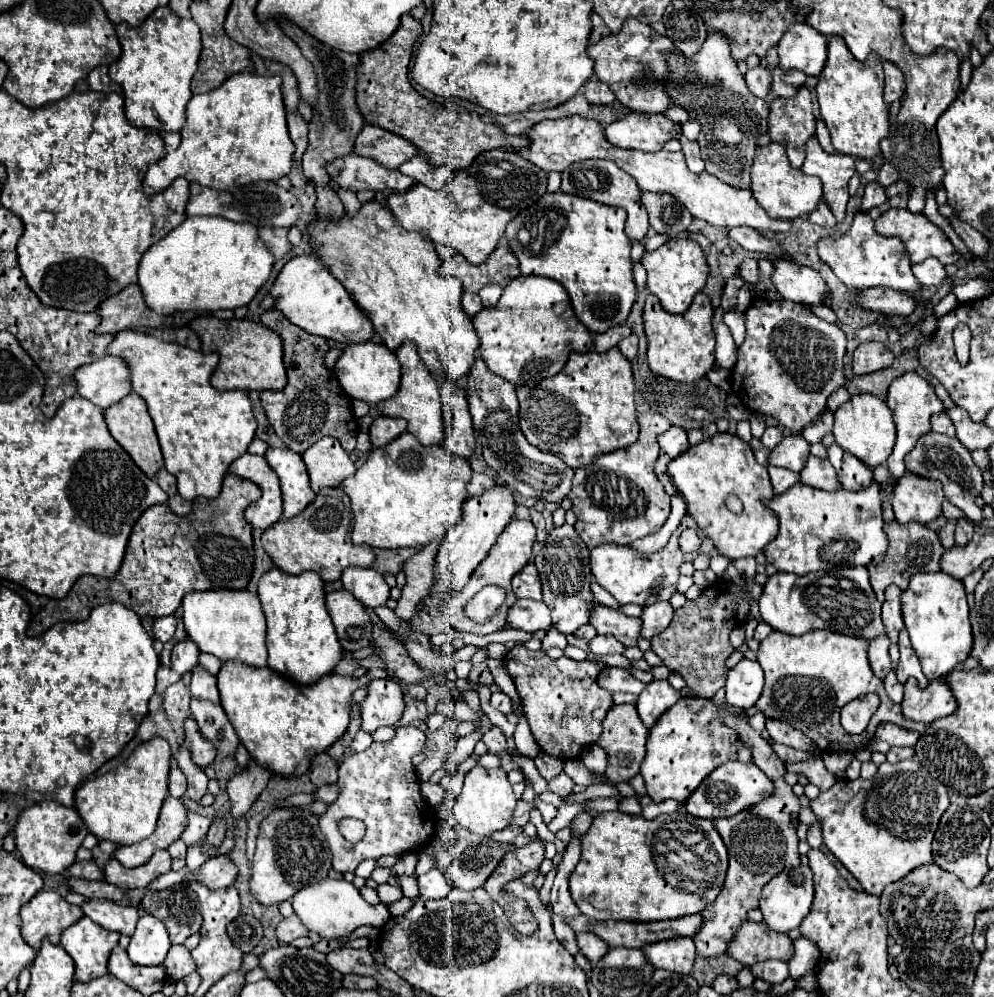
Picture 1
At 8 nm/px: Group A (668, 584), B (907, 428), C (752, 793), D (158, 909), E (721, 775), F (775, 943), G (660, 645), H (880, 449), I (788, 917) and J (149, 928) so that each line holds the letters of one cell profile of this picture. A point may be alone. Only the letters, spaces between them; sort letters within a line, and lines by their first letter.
A
B
C E
D
F
G
H
I
J

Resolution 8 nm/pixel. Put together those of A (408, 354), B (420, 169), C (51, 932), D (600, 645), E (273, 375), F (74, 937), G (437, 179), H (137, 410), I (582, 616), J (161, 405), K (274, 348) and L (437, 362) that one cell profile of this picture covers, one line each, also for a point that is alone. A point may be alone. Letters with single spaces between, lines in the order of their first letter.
A
B G
C
D
E K
F
H
I
J
L

